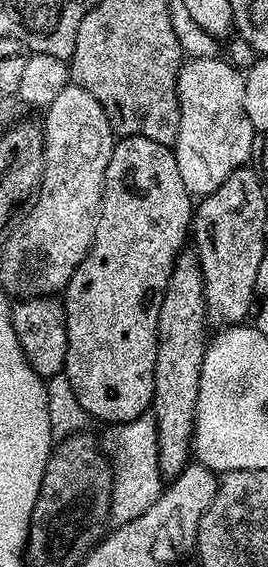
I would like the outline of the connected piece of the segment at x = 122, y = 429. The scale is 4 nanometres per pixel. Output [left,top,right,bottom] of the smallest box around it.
[108,413,164,524]

